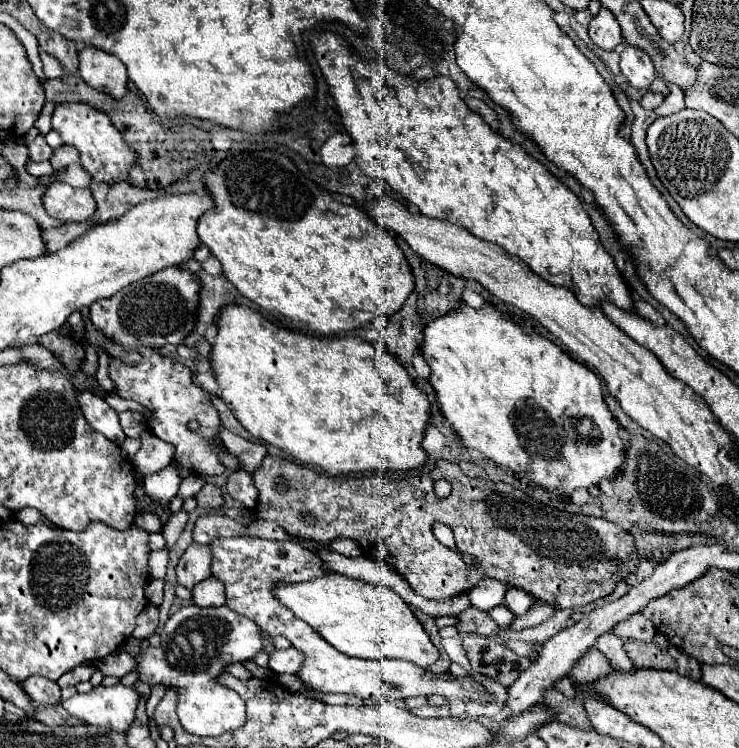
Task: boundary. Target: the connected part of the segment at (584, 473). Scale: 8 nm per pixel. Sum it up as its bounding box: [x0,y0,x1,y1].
[421,304,625,494]

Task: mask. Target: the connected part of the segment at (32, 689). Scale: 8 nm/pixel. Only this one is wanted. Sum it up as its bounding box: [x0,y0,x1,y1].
[21,676,61,704]

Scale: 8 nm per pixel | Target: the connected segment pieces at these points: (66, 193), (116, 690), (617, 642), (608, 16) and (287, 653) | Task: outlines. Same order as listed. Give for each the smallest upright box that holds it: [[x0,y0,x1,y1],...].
[[43,182,97,222],[61,683,137,732],[595,634,635,672],[589,8,623,50],[269,648,303,674]]

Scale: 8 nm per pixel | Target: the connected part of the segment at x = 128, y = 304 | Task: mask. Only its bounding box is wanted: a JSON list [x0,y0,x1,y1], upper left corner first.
[91,266,201,348]

